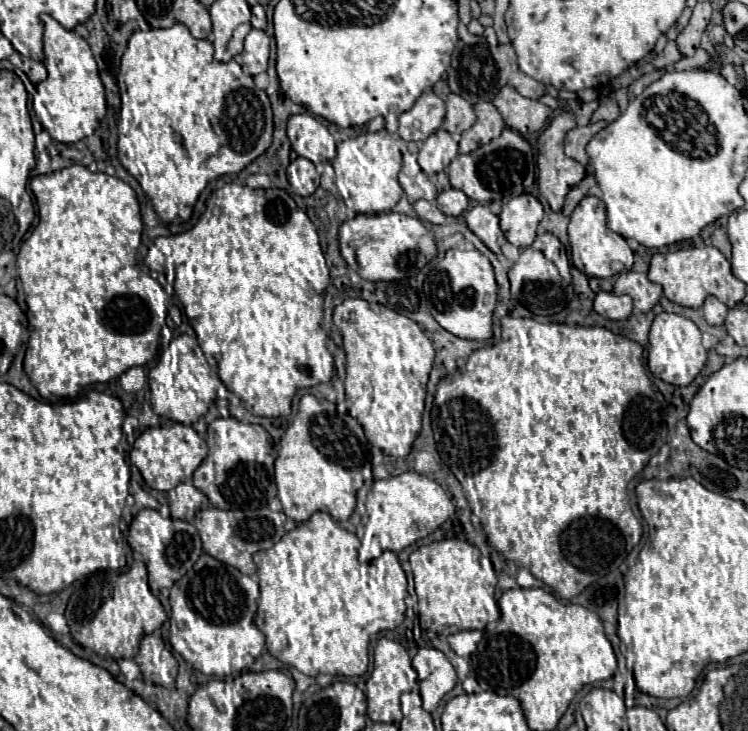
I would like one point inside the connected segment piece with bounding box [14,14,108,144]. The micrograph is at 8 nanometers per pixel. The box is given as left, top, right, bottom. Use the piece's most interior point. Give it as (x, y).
(70, 104)

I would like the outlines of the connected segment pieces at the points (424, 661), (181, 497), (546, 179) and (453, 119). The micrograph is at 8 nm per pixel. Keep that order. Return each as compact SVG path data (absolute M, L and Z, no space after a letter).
M421 648L413 658L413 668L419 678L423 708L433 712L439 700L457 684L455 668L445 654L435 648Z
M179 484L177 488L173 488L167 494L169 500L169 508L171 508L171 516L185 520L185 522L193 522L195 512L201 508L209 506L209 500L203 492L199 492L193 484Z
M561 112L561 114L557 114L557 116L547 124L547 128L545 128L545 130L541 132L541 136L537 138L537 150L539 150L539 156L537 156L537 168L539 168L537 184L539 184L541 196L549 202L549 206L551 206L553 212L561 212L563 200L565 200L567 192L569 192L573 186L577 186L577 184L585 178L585 174L587 174L587 170L585 170L579 162L575 162L573 158L567 158L567 156L563 154L565 134L567 134L571 128L575 128L575 126L577 126L577 124L575 124L573 112Z
M449 94L445 104L447 104L447 116L443 126L457 140L461 132L469 130L475 124L475 112L473 112L473 106L459 94Z

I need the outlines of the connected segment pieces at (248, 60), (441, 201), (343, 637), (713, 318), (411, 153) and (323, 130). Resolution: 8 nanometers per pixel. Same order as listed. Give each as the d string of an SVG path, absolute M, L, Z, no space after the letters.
M251 30L245 38L245 50L241 58L251 76L265 72L269 60L269 36L263 30Z
M455 188L441 192L435 202L439 204L439 210L443 210L443 214L447 214L449 218L461 216L469 208L469 198L465 196L465 192L455 190Z
M367 499L356 503L349 520L341 524L337 524L327 512L315 512L307 522L301 522L295 530L287 532L273 548L255 552L253 560L260 589L255 622L267 638L267 650L283 664L289 664L307 676L363 676L369 664L367 646L371 636L381 630L397 628L405 618L405 572L397 556L381 548L379 538L369 526Z
M707 296L707 298L705 298L705 304L703 304L703 308L701 308L703 318L705 318L709 324L713 324L713 326L719 326L719 324L725 322L727 310L729 310L729 308L727 308L721 300L717 300L715 296Z
M365 122L363 126L349 126L355 128L356 133L366 132L359 134L353 140L345 140L337 146L337 158L333 160L335 184L349 210L353 210L355 214L379 214L379 212L391 210L403 196L403 188L397 182L397 174L403 172L405 176L417 176L419 172L423 172L417 162L417 154L425 140L403 140L400 136L401 148L399 150L397 140L387 130L381 129L371 134L366 130L366 124L368 125L368 122Z
M306 112L292 115L287 124L287 136L291 140L291 148L311 160L313 164L327 162L335 158L335 140L329 134L327 126L323 126L317 118Z

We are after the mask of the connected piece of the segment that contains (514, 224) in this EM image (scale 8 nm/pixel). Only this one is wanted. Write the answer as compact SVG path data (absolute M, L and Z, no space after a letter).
M521 194L503 206L499 220L505 238L517 248L527 248L535 240L537 226L543 220L543 206L535 196Z

